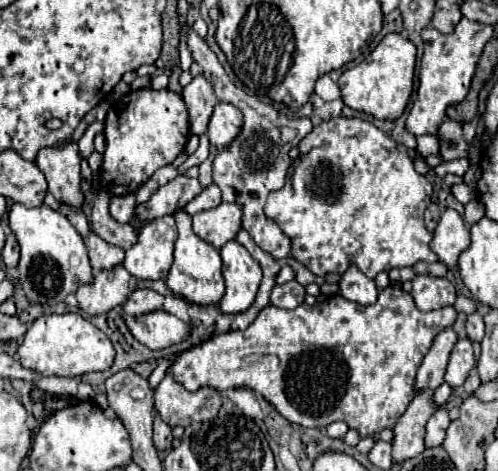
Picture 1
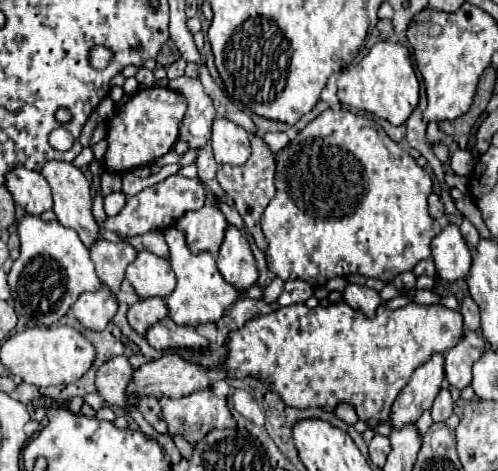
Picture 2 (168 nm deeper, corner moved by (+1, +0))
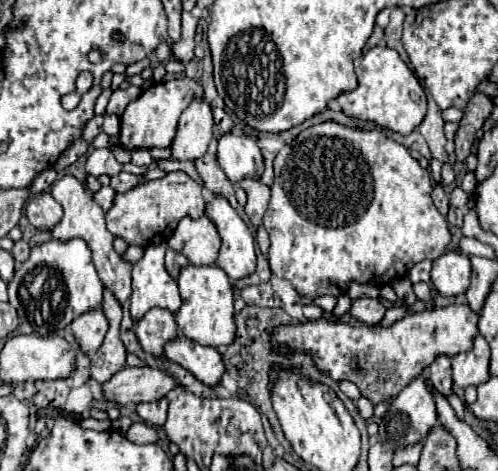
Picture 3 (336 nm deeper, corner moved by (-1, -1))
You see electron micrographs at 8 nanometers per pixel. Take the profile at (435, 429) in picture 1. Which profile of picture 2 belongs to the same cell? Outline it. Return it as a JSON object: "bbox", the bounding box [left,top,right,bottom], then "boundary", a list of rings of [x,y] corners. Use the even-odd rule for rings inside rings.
{"bbox":[431,385,453,423],"boundary":[[[443,385],[433,401],[433,407],[431,407],[431,417],[435,423],[443,423],[447,421],[447,417],[453,413],[453,399],[451,399],[451,393],[447,389],[447,385]]]}

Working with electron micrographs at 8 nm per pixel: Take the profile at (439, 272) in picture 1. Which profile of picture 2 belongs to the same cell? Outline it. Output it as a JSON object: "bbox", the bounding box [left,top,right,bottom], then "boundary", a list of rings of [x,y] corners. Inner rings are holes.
{"bbox":[413,259,435,277],"boundary":[[[425,259],[425,261],[417,263],[417,267],[413,269],[413,273],[415,273],[417,277],[421,277],[421,275],[435,277],[435,265],[433,265],[433,259]]]}

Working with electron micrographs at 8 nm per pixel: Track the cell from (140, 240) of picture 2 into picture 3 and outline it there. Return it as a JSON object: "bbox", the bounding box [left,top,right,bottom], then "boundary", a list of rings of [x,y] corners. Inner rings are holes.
{"bbox":[165,248,189,278],"boundary":[[[167,248],[167,252],[165,252],[165,268],[167,268],[167,272],[169,272],[173,278],[177,278],[179,270],[181,270],[183,266],[187,266],[187,264],[189,264],[189,260],[187,260],[181,252],[175,252],[175,250]]]}

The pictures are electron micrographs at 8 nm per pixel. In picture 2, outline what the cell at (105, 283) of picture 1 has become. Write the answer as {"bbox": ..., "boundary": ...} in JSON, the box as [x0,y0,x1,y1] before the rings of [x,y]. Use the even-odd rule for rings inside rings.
{"bbox":[73,287,117,331],"boundary":[[[105,287],[95,293],[85,293],[73,305],[73,317],[91,331],[103,331],[117,313],[117,299]]]}

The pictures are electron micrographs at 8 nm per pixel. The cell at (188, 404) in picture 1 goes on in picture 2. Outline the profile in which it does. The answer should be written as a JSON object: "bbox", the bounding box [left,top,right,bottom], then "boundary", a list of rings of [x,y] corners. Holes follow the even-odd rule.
{"bbox":[159,389,237,445],"boundary":[[[201,389],[201,391],[195,391],[187,397],[181,397],[181,399],[159,399],[161,403],[161,411],[163,411],[163,417],[167,421],[167,427],[169,427],[169,435],[181,435],[185,437],[191,445],[195,445],[199,439],[203,439],[209,431],[213,429],[219,429],[219,427],[225,427],[225,429],[237,429],[237,419],[231,415],[229,407],[227,407],[227,401],[217,397],[211,389]]]}

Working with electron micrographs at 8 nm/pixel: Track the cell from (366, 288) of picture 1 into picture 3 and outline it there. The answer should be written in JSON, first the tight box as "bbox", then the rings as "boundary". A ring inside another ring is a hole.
{"bbox":[349,298,385,324],"boundary":[[[357,298],[353,300],[349,314],[365,324],[377,324],[385,316],[385,306],[377,298]]]}

